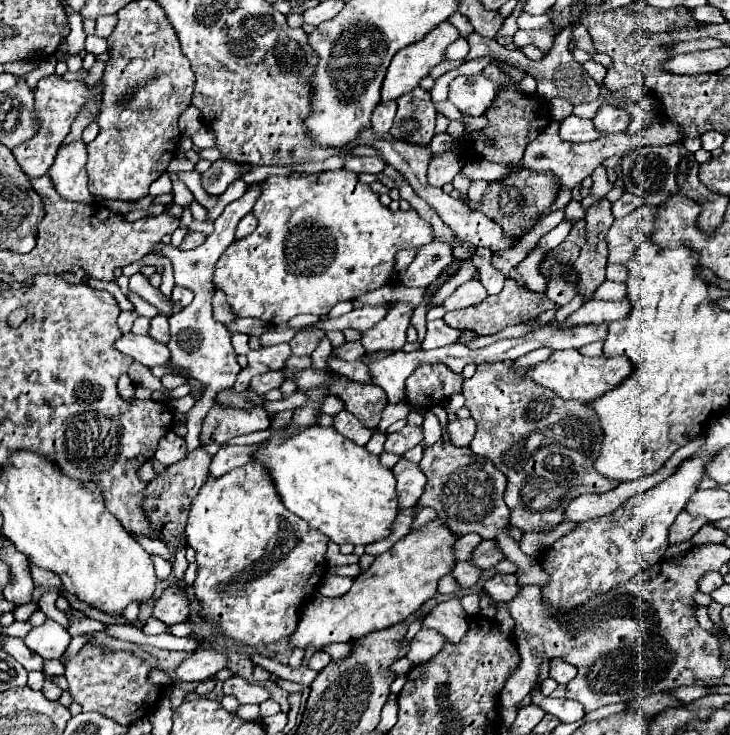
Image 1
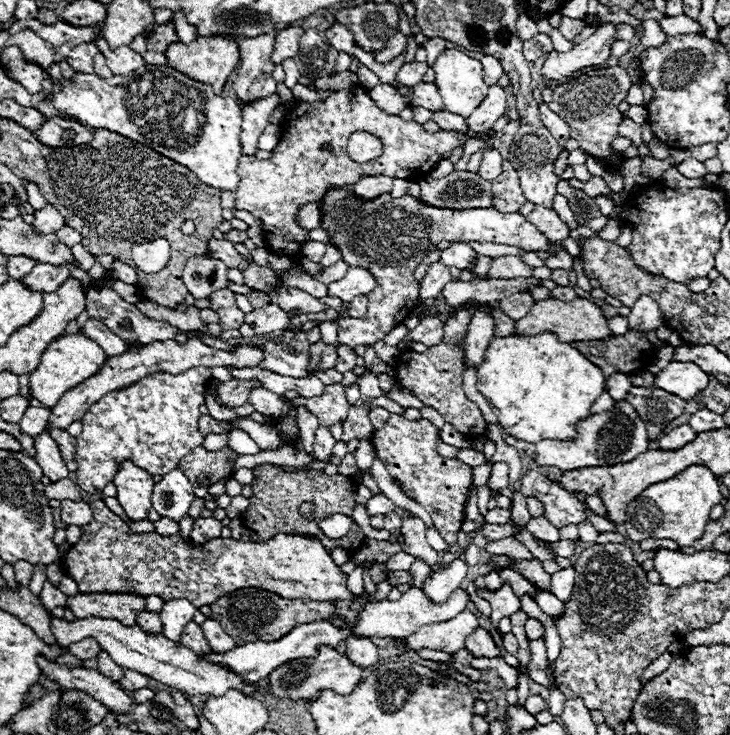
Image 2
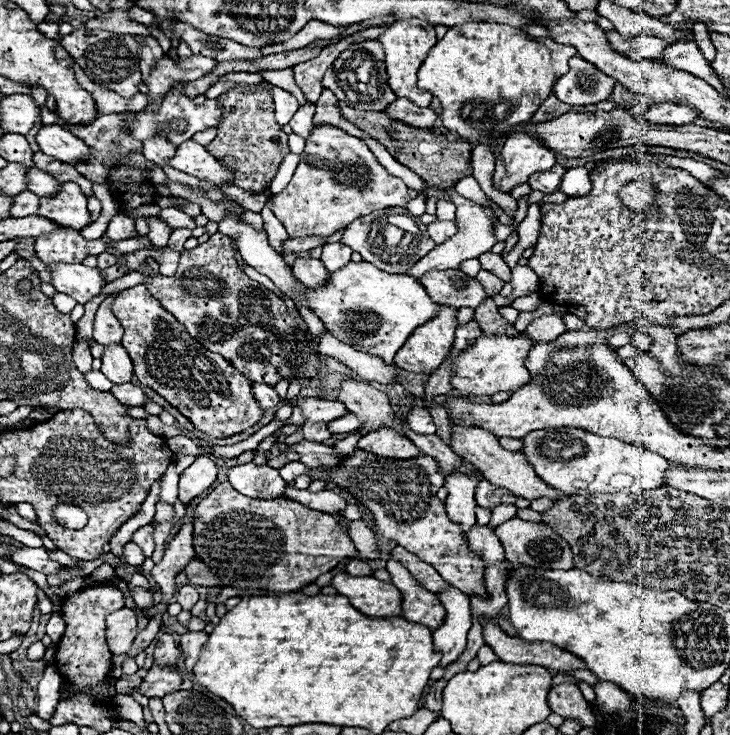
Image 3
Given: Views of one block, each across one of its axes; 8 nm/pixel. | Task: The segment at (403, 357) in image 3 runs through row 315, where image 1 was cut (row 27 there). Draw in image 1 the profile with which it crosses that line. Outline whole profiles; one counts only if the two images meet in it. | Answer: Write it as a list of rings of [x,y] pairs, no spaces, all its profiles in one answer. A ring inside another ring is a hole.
[[[442,22],[442,24],[436,26],[428,36],[424,36],[424,40],[420,40],[418,44],[410,44],[410,48],[400,50],[400,54],[392,58],[392,64],[390,64],[388,72],[386,72],[386,78],[384,78],[384,84],[382,84],[382,104],[384,104],[384,102],[398,100],[404,92],[410,92],[412,88],[420,86],[420,80],[422,80],[424,76],[428,76],[430,70],[444,60],[446,48],[448,48],[452,42],[456,42],[458,38],[460,38],[458,28],[452,26],[450,22]]]

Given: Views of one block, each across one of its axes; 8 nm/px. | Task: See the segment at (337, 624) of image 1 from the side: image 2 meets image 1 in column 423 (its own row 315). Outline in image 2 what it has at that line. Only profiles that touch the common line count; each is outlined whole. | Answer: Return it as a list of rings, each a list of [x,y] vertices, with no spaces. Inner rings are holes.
[[[546,298],[546,300],[536,302],[532,306],[532,310],[524,318],[520,318],[516,322],[516,334],[536,336],[536,334],[540,334],[544,330],[552,330],[560,338],[560,342],[602,340],[602,338],[608,338],[612,334],[612,330],[608,328],[608,318],[602,314],[602,308],[596,306],[594,302],[590,302],[588,298],[574,298],[570,302]]]

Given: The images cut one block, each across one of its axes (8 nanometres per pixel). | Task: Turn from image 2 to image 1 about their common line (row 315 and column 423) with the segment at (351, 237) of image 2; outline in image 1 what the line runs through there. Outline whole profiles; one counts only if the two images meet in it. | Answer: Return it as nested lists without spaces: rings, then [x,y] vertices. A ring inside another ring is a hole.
[[[423,299],[418,308],[413,312],[412,318],[411,318],[411,325],[416,328],[416,331],[418,333],[418,340],[420,343],[422,343],[422,340],[424,339],[425,333],[426,333],[426,301]],[[424,364],[418,366],[412,376],[408,376],[404,394],[406,402],[412,408],[428,410],[432,406],[438,406],[444,402],[444,398],[450,398],[452,394],[462,392],[464,376],[452,372],[444,364]]]

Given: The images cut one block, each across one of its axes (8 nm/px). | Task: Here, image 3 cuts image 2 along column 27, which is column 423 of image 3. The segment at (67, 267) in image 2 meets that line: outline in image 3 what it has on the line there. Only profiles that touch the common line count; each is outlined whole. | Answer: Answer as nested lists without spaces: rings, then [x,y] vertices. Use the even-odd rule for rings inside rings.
[[[432,270],[418,278],[428,296],[444,306],[452,308],[476,308],[488,296],[476,278],[466,276],[462,270]]]

